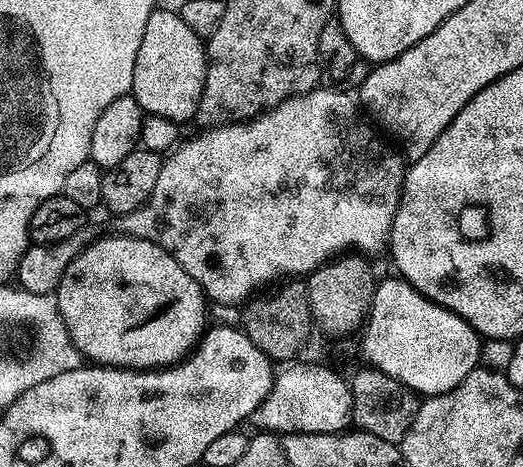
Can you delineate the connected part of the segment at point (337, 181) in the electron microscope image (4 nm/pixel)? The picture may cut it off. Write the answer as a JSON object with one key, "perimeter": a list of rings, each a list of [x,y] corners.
{"perimeter":[[[322,85],[303,95],[294,95],[270,111],[265,111],[263,115],[247,119],[244,123],[229,123],[227,127],[211,127],[203,130],[198,133],[202,135],[188,140],[187,143],[185,140],[163,158],[160,178],[156,181],[156,189],[152,191],[152,197],[140,209],[121,216],[117,220],[117,230],[124,235],[152,241],[163,247],[172,257],[176,257],[176,261],[188,273],[188,277],[192,277],[201,285],[207,300],[214,302],[215,299],[218,303],[238,303],[237,305],[245,304],[259,290],[257,287],[261,283],[266,283],[269,279],[276,278],[277,275],[286,275],[282,277],[305,276],[347,249],[359,249],[364,253],[385,252],[390,242],[392,221],[400,205],[406,167],[403,156],[367,122],[364,115],[364,120],[362,120],[361,114],[363,115],[363,112],[355,96],[349,90]]]}

